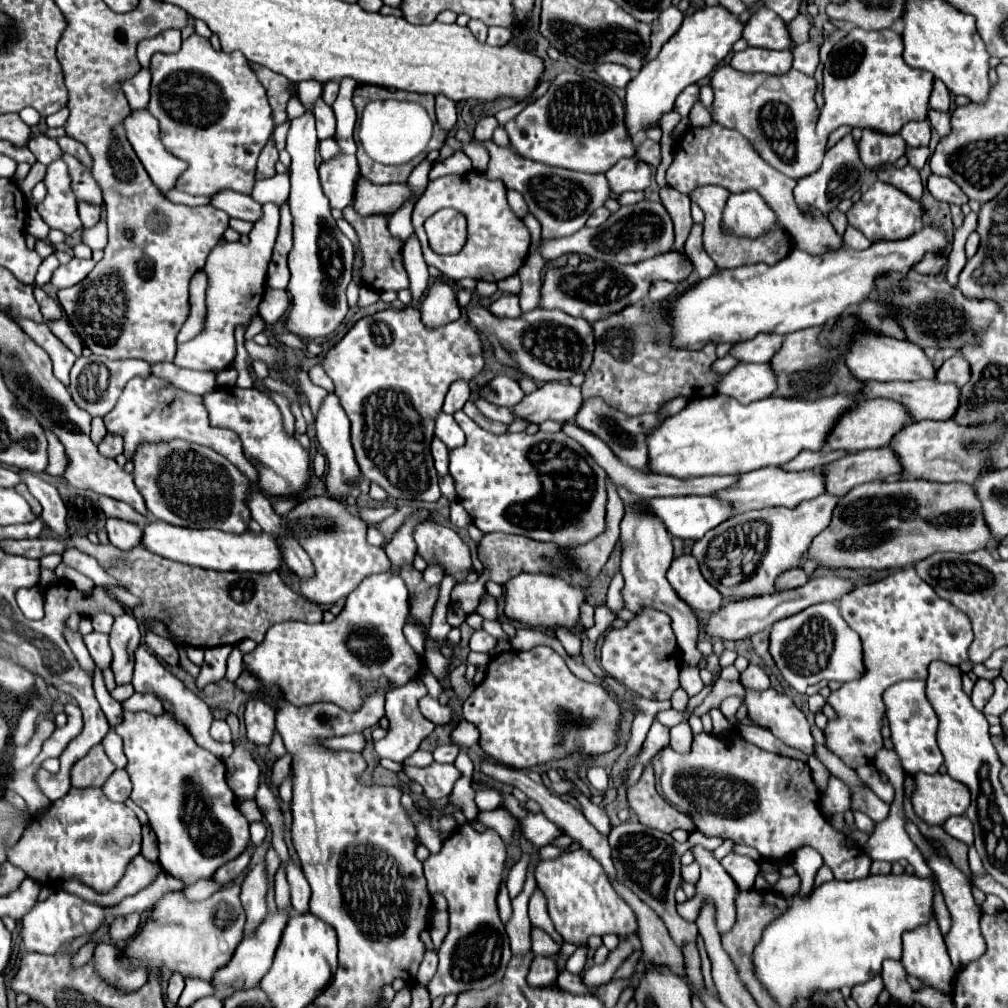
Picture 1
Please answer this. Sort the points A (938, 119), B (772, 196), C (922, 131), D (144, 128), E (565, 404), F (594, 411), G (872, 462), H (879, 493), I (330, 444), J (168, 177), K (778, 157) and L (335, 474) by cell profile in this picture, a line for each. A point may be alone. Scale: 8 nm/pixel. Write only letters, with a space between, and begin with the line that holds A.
A
B
C
D J
E
F
G
H
I L
K

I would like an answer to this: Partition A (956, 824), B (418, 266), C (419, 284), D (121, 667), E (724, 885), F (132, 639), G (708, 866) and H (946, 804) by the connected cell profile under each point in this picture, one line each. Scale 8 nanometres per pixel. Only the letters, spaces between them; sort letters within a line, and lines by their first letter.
A
B C
D F
E G
H

